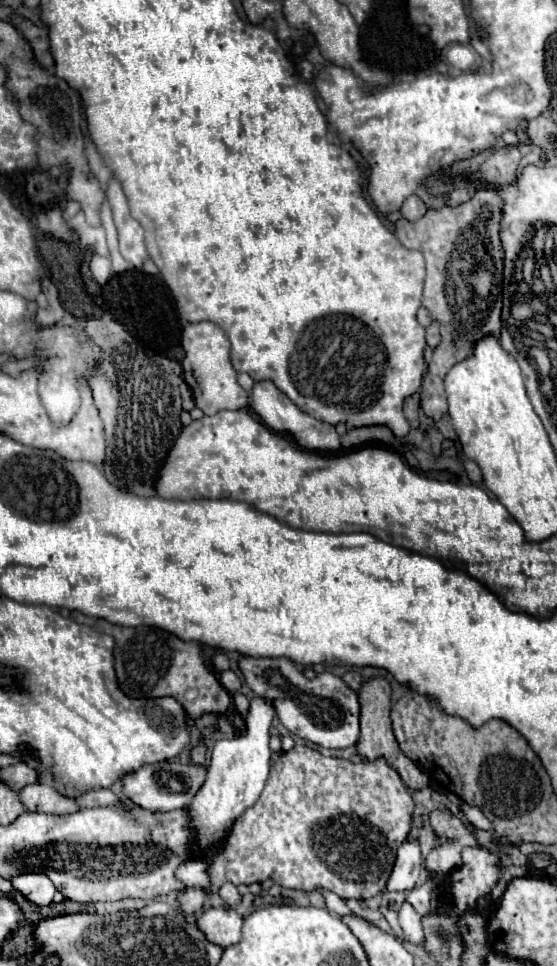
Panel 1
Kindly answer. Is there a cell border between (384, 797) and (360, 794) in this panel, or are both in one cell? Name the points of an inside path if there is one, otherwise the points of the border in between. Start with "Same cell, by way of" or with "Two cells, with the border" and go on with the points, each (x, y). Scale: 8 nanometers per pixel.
Same cell, by way of (373, 791)

